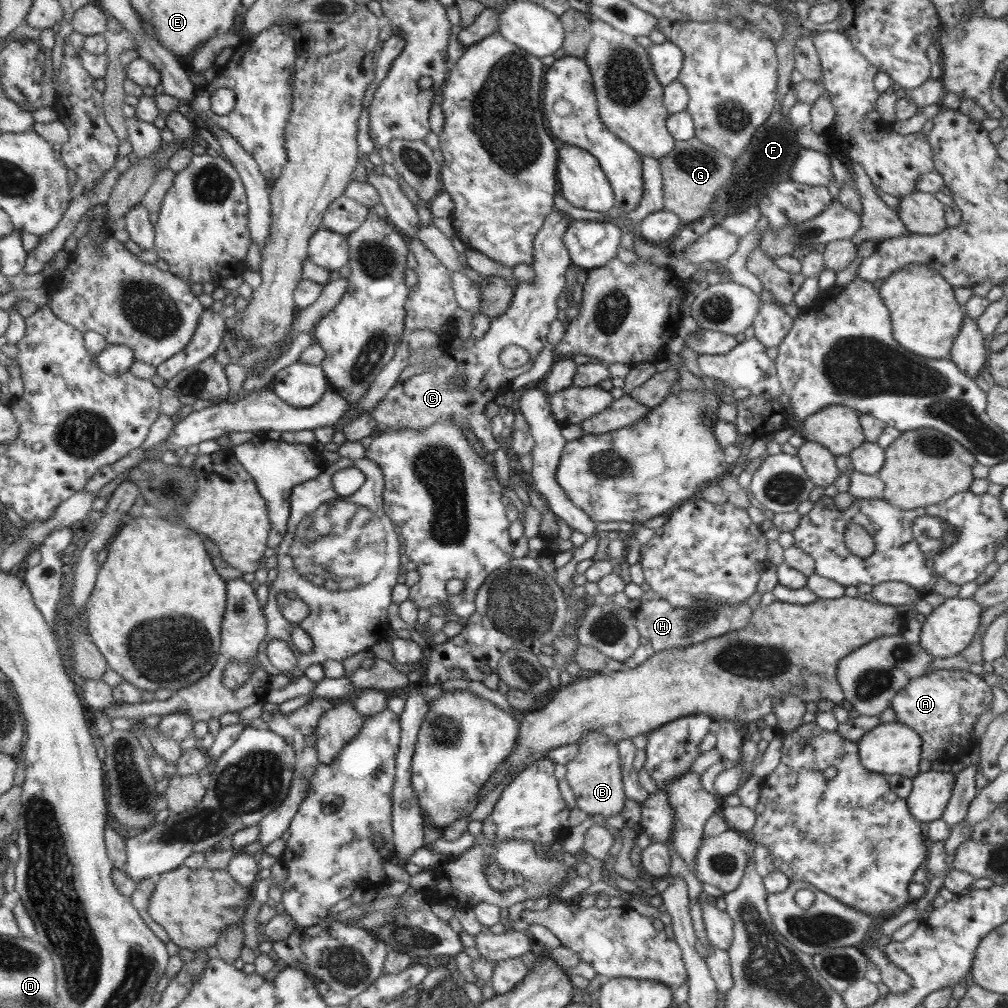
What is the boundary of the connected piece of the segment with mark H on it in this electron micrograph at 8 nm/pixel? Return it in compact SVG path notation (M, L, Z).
M654 597L644 599L639 610L634 612L634 628L638 630L640 640L636 650L630 658L623 660L628 669L640 666L646 659L654 656L657 652L669 648L685 648L708 638L720 637L728 632L740 630L748 625L752 619L752 610L746 601L736 604L719 603L718 601L694 601L692 608L678 610L667 600Z

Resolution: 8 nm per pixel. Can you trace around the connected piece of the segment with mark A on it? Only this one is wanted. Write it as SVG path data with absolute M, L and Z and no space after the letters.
M939 669L923 674L921 677L908 681L908 684L902 690L899 690L891 700L890 708L896 713L898 723L909 726L918 733L922 739L921 760L919 765L920 771L929 771L930 767L936 760L946 758L950 750L956 757L962 750L974 742L974 725L979 719L980 714L990 710L993 694L991 686L983 679L981 675L956 669Z

